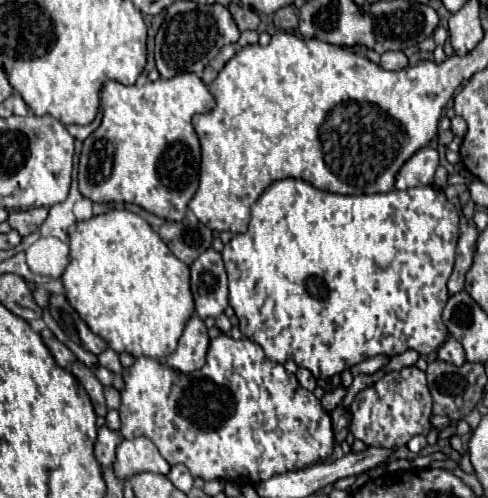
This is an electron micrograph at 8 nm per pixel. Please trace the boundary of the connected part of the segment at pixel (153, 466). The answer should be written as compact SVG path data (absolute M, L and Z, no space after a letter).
M136 437L130 441L124 439L120 443L120 447L116 449L114 475L120 481L128 481L130 477L144 473L144 471L168 475L170 465L160 455L160 451L152 445L150 439L146 439L146 437Z

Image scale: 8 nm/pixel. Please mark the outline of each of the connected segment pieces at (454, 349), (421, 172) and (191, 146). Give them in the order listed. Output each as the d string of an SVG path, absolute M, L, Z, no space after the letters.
M448 337L446 343L438 349L438 359L444 359L446 363L452 363L452 365L460 365L460 363L466 361L464 347L456 339Z
M422 147L400 169L400 173L396 177L396 189L430 185L434 179L436 167L438 167L438 151L432 147Z
M192 73L176 75L158 81L137 79L137 85L126 86L108 81L102 89L102 123L84 141L78 165L78 189L94 203L138 203L148 213L160 215L166 221L182 221L188 211L188 201L198 189L200 173L200 141L192 127L192 115L208 113L216 105L200 77Z

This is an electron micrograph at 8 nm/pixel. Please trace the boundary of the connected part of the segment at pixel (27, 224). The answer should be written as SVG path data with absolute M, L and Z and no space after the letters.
M40 207L40 209L28 209L28 211L14 211L8 215L8 223L12 229L16 229L20 233L20 237L30 235L32 231L36 231L44 219L48 215L48 209Z

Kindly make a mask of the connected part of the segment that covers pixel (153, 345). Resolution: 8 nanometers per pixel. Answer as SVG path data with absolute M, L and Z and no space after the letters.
M112 209L104 215L92 217L88 221L80 221L76 223L76 229L70 233L70 265L66 267L64 275L62 275L62 283L66 289L66 299L68 303L78 311L78 315L84 319L84 323L98 335L102 337L108 347L112 347L116 353L130 353L132 357L152 357L152 359L166 359L168 355L174 353L176 343L184 331L184 325L188 323L188 319L194 313L194 299L192 299L192 291L190 288L190 269L186 263L180 263L180 259L176 259L172 255L172 251L168 251L168 245L160 239L160 235L156 235L156 231L150 229L150 225L140 217L134 215L126 209Z

